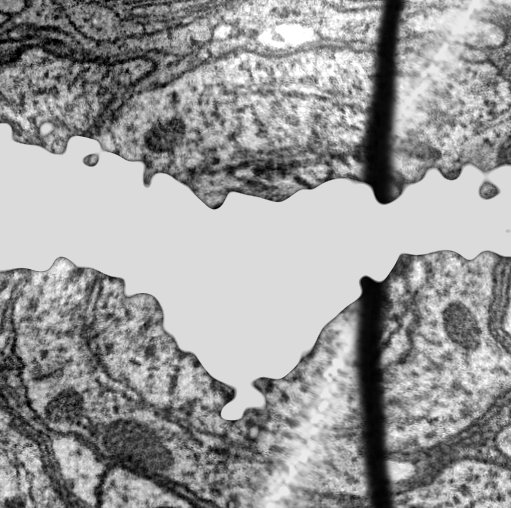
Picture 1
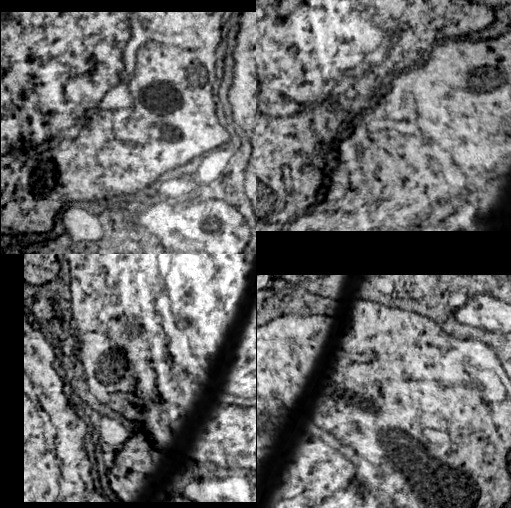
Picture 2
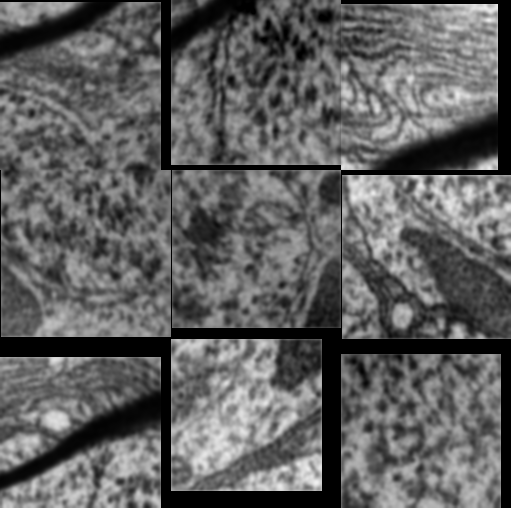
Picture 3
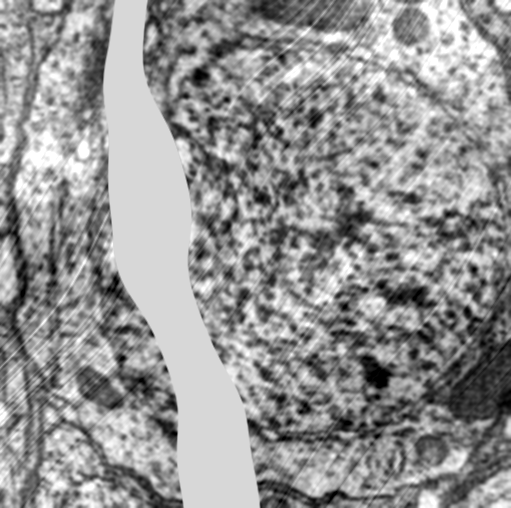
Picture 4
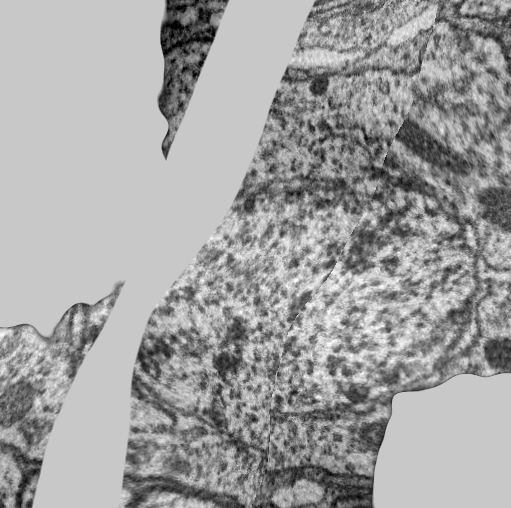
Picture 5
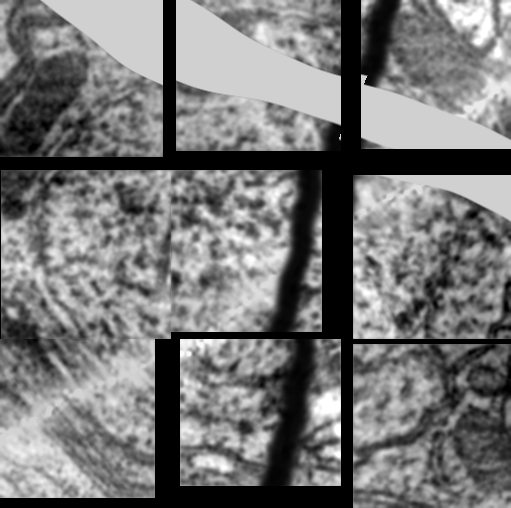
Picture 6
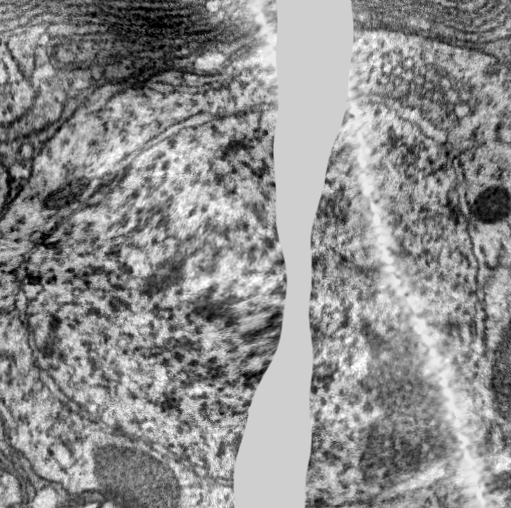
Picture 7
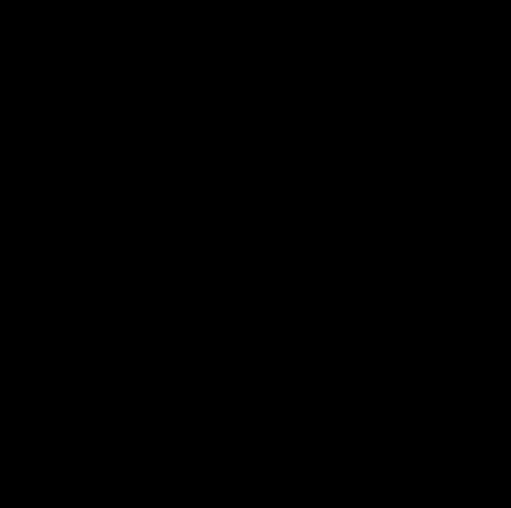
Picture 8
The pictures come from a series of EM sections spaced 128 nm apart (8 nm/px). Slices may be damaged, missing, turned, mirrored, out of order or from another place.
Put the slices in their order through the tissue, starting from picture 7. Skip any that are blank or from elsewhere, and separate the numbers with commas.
7, 3, 6, 4, 1, 5, 2

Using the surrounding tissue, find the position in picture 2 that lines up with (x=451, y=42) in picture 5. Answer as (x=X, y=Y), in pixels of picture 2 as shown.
(x=457, y=355)

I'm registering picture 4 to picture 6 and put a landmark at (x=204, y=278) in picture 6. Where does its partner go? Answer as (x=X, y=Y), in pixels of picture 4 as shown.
(x=269, y=220)

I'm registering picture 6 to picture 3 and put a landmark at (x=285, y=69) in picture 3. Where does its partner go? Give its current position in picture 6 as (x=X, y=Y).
(x=376, y=283)

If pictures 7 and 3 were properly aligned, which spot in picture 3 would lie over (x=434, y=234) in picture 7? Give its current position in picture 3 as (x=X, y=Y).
(x=265, y=217)

